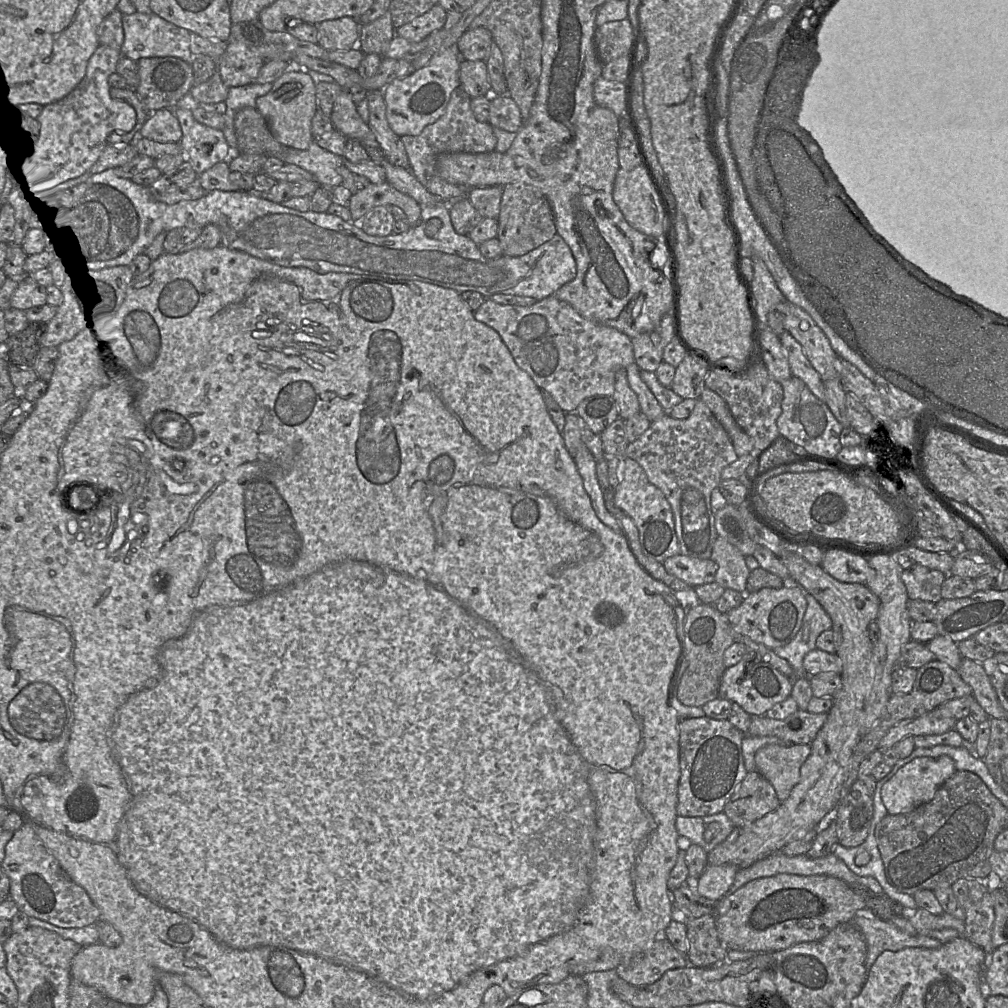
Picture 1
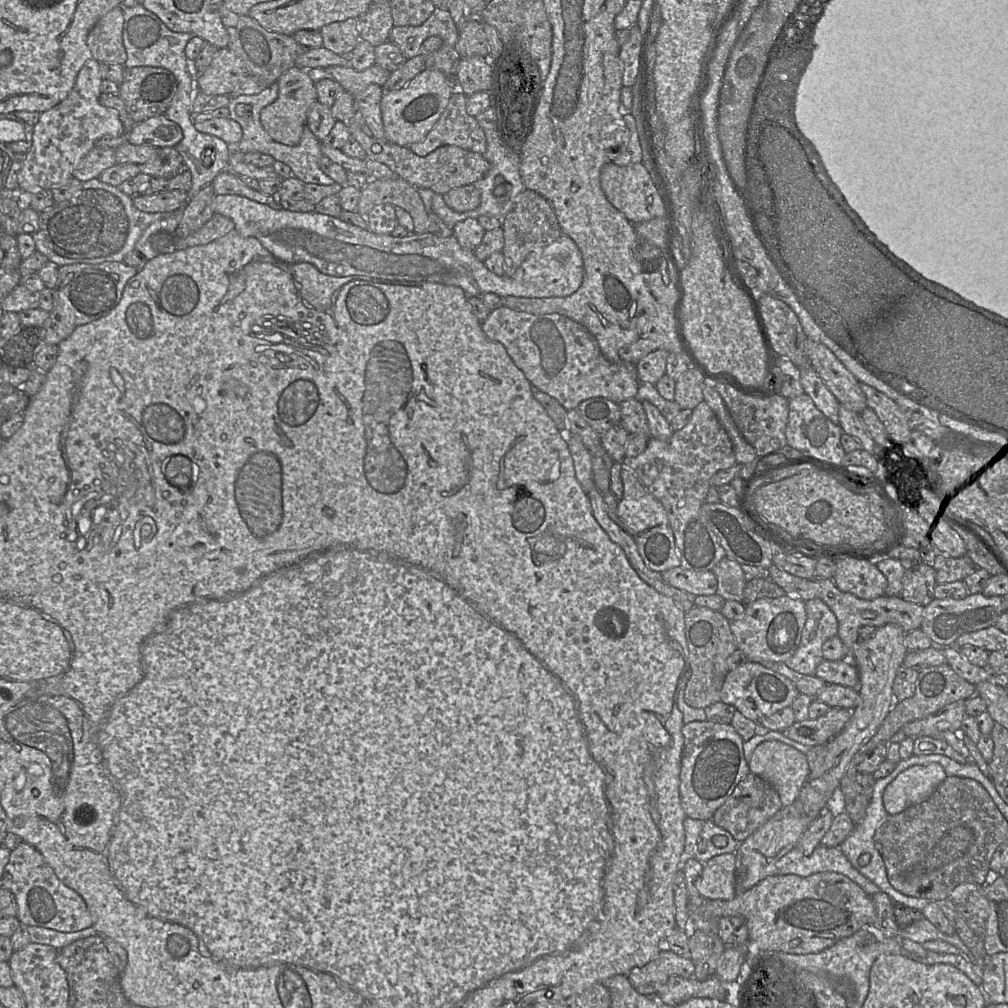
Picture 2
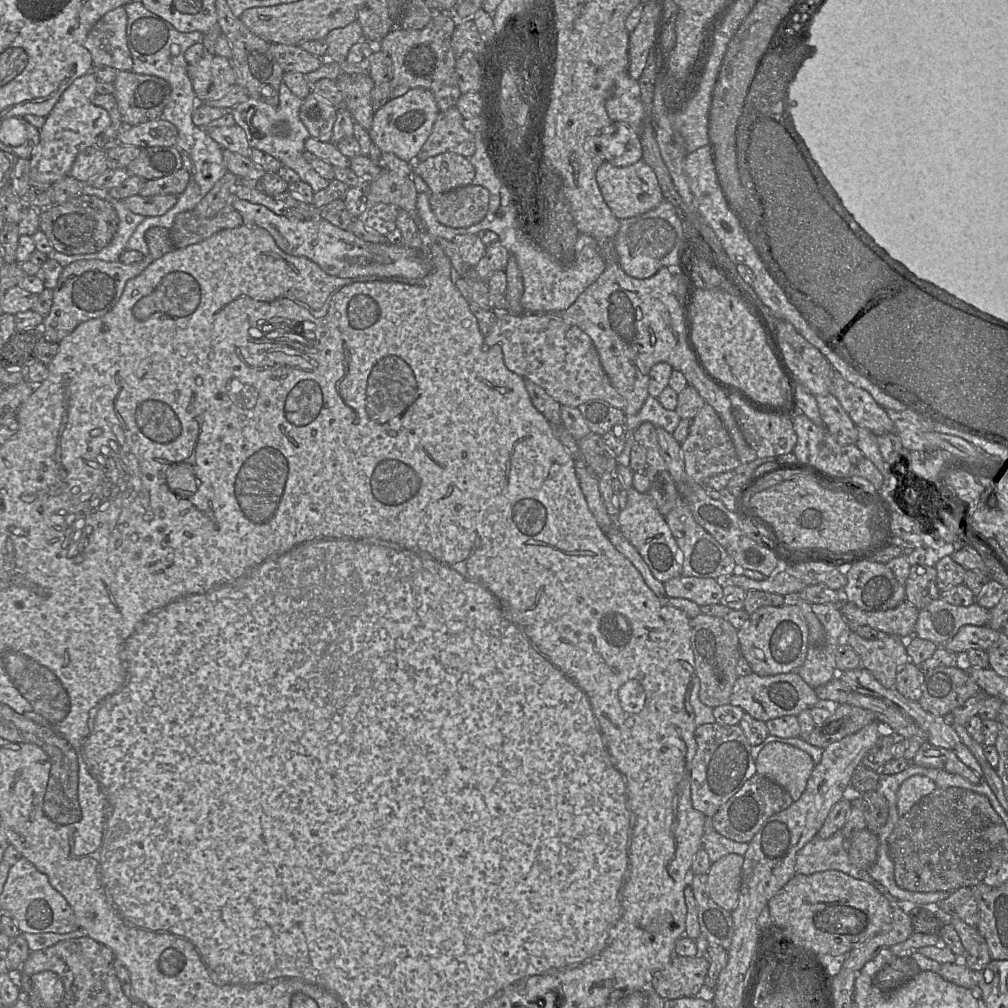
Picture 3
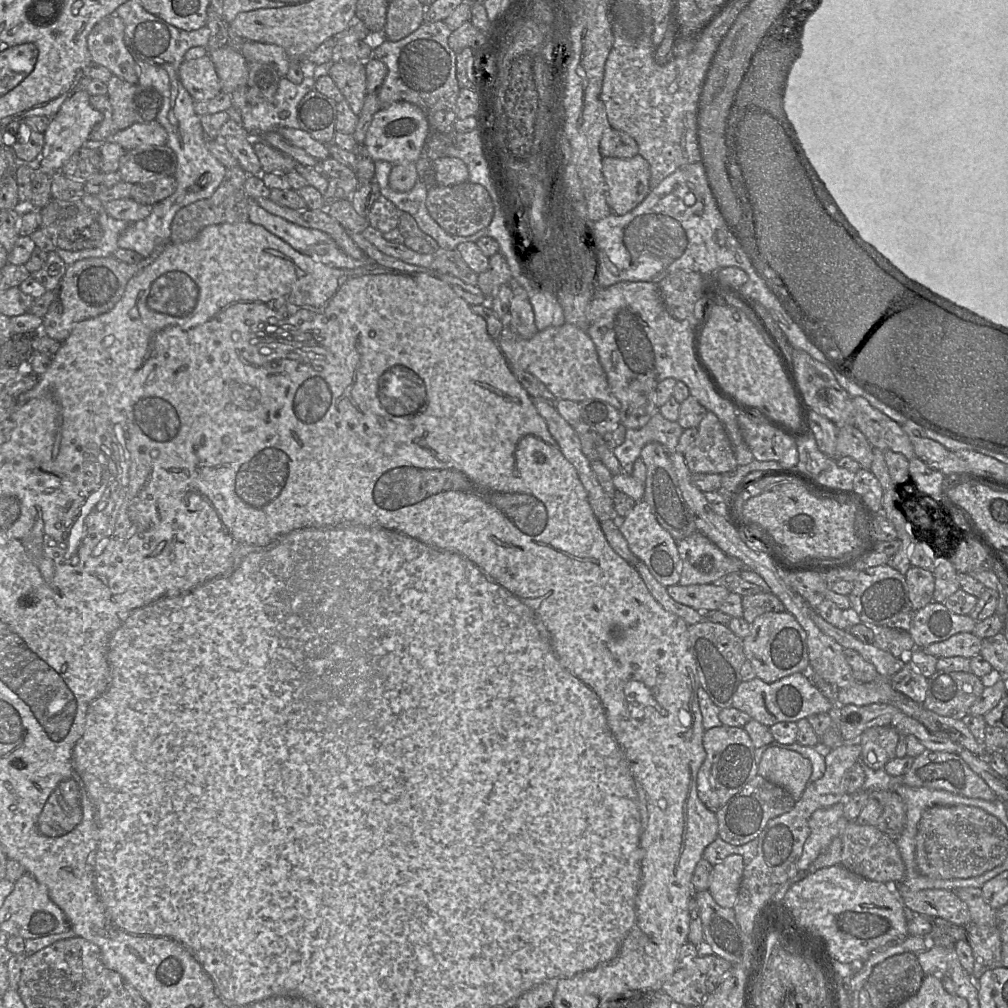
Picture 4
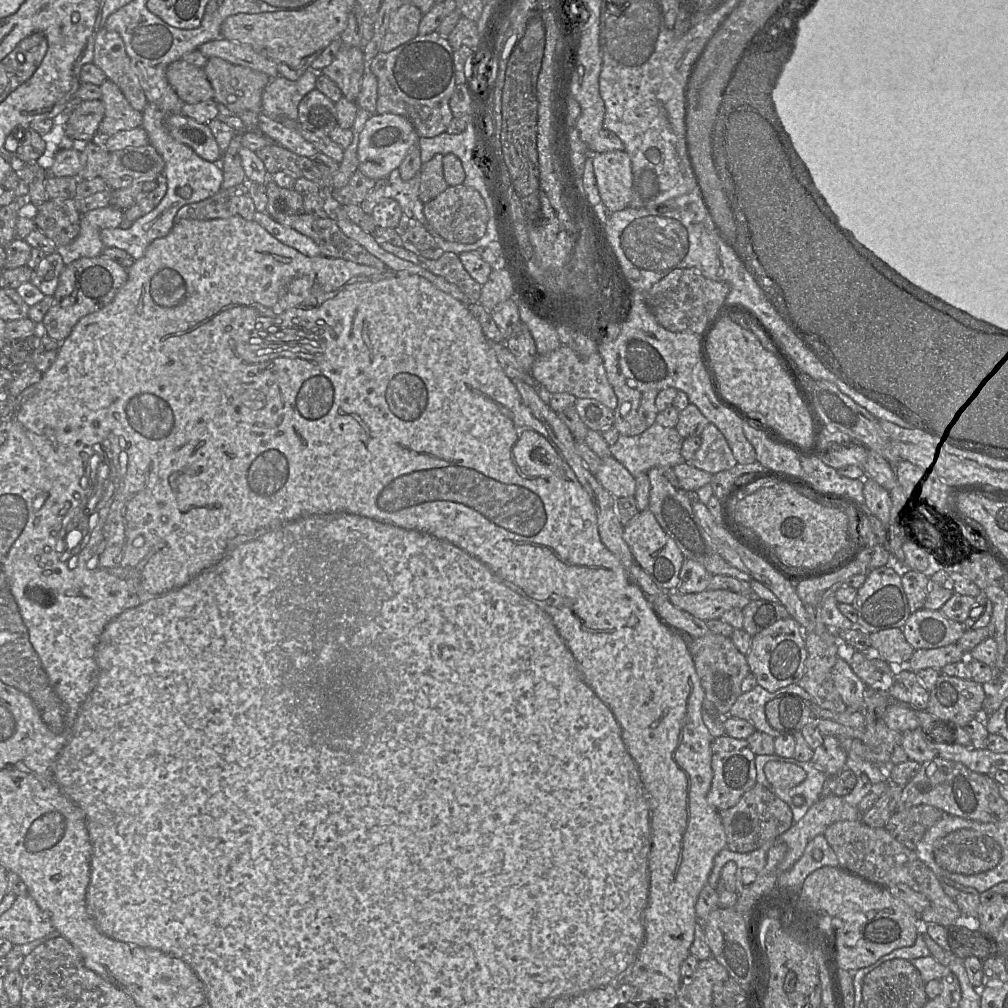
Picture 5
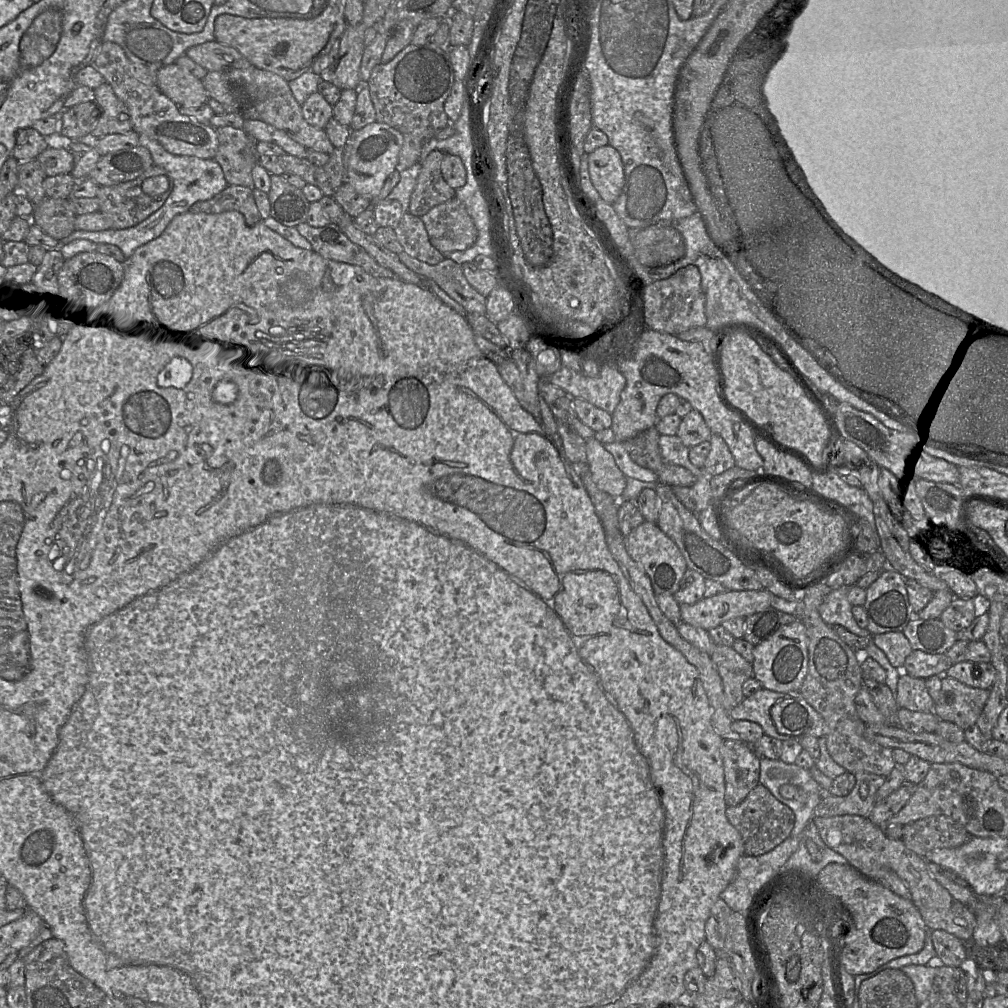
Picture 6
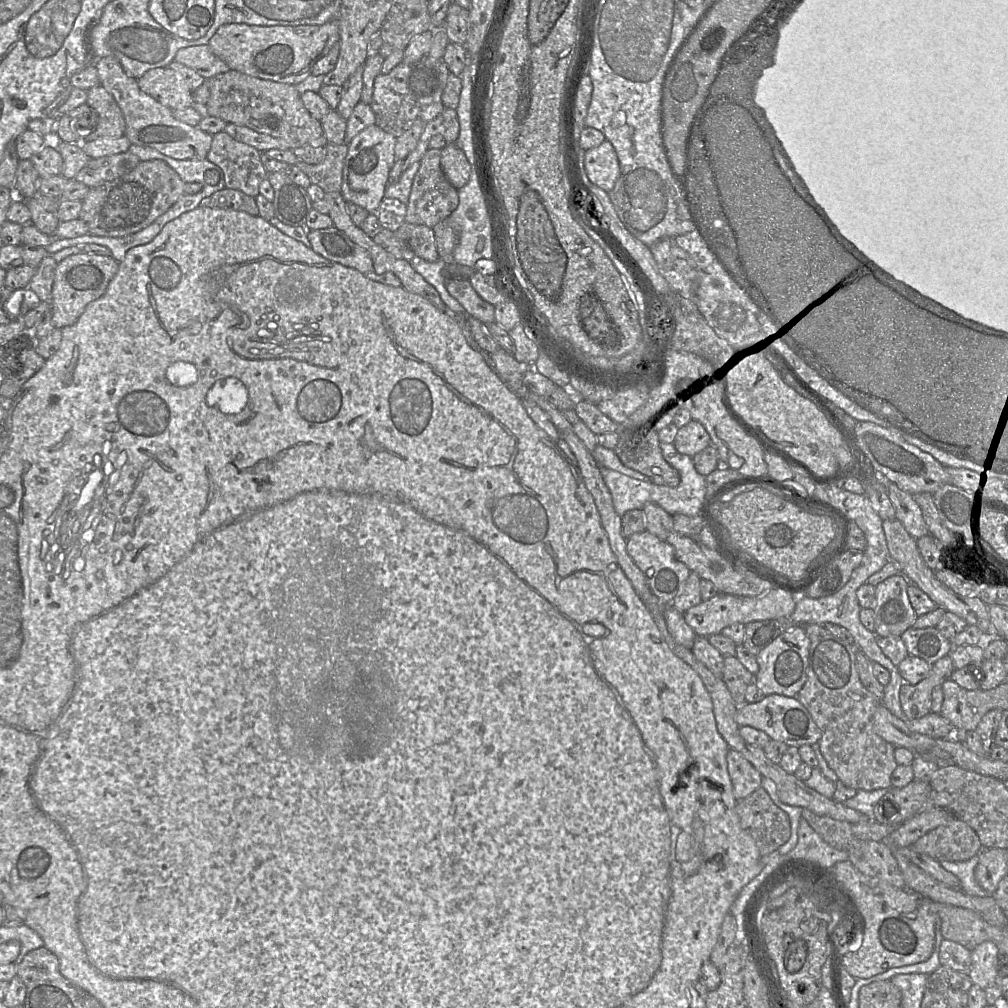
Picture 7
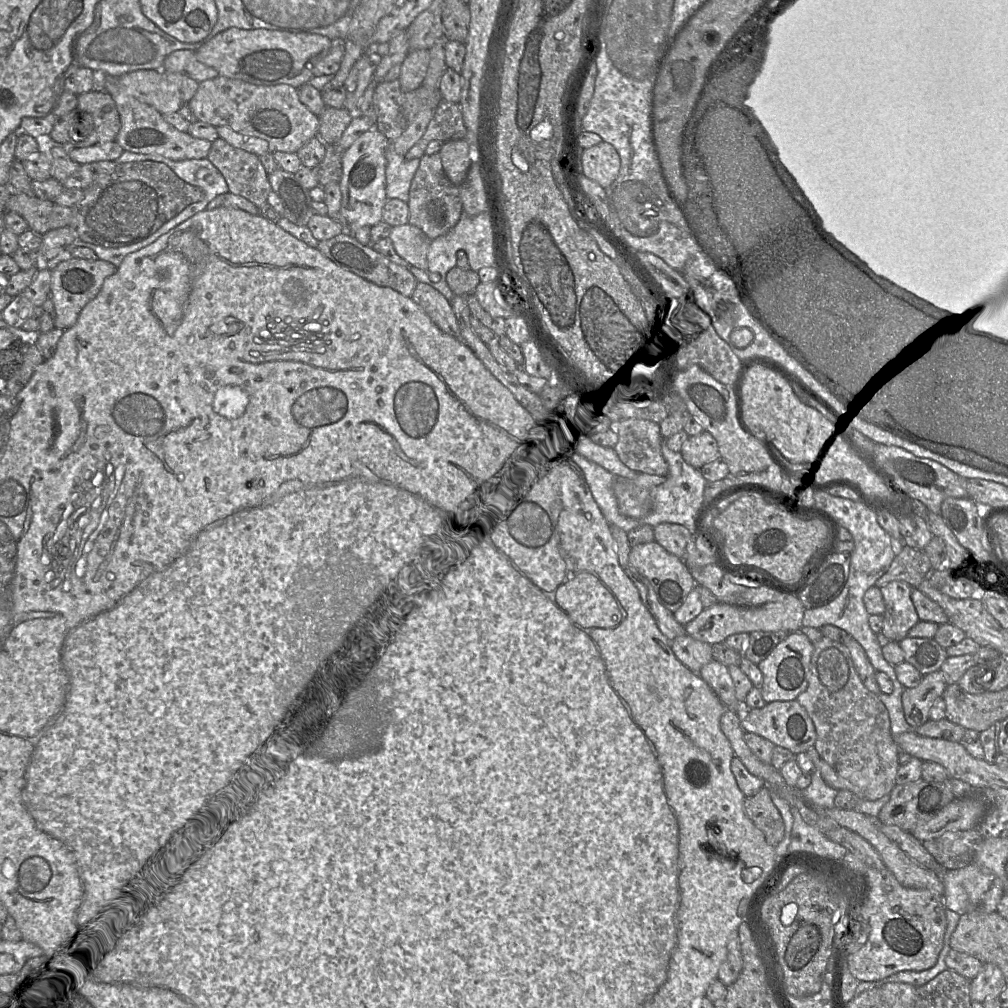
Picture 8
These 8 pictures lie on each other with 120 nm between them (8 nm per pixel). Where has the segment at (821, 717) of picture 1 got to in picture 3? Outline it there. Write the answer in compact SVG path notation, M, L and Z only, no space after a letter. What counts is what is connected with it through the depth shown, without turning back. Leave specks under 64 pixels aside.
M846 703L838 704L821 725L815 726L812 732L802 739L813 746L825 749L831 743L859 731L874 720L875 715L870 710Z

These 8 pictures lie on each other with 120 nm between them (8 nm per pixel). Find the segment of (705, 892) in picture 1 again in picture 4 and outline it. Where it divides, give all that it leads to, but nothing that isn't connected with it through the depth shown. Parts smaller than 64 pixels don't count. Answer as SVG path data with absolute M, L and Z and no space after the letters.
M731 854L712 867L707 890L719 906L734 907L743 868L743 858L739 854Z

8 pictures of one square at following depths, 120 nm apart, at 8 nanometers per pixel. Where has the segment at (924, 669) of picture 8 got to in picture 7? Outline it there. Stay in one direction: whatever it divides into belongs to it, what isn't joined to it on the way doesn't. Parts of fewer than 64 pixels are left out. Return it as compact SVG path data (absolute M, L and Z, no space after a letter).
M936 627L908 628L901 636L909 655L934 664L954 649L953 642L945 638Z

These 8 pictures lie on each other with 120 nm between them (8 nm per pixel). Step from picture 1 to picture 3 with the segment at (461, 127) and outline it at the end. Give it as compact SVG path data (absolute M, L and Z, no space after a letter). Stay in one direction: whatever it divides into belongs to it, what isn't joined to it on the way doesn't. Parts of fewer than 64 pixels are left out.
M456 106L440 111L416 161L425 161L445 152L453 152L468 159L472 157L476 150L474 134L464 128L463 120Z

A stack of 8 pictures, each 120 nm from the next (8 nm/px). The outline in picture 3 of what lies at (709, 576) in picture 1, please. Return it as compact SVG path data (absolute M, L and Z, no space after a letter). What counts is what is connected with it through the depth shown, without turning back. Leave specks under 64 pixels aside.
M679 575L663 583L665 592L674 598L685 598L700 607L720 603L723 597L722 581Z

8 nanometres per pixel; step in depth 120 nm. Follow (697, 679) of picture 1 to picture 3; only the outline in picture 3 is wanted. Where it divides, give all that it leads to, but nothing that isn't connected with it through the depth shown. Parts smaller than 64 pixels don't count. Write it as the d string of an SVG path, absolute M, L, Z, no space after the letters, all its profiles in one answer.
M700 613L689 620L691 647L695 672L700 680L699 698L703 704L715 708L730 704L733 686L738 678L736 665L742 656L737 629L725 618Z

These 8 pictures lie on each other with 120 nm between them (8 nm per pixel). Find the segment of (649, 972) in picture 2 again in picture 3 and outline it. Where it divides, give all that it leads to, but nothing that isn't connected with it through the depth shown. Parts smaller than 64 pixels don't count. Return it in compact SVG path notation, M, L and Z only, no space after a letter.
M674 955L671 961L653 973L649 985L664 1000L701 995L709 962L703 955Z

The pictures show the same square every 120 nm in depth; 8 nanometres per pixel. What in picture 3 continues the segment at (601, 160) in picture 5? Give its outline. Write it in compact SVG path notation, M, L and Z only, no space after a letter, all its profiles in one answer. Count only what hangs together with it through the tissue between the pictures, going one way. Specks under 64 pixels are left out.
M643 160L625 167L603 162L597 169L596 181L604 201L619 220L646 213L664 199L655 172Z

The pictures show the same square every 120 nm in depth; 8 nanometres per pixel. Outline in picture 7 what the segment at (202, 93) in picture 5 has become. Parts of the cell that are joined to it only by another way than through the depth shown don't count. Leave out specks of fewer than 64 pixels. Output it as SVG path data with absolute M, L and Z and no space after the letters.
M167 67L154 68L137 79L139 88L171 110L192 106L193 91Z

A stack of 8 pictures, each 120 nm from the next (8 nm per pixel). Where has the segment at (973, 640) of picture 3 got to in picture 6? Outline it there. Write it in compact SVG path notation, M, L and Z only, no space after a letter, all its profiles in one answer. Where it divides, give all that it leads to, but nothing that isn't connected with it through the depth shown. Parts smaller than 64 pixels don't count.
M913 650L901 670L914 678L927 679L934 675L944 675L952 665L945 653L929 654Z

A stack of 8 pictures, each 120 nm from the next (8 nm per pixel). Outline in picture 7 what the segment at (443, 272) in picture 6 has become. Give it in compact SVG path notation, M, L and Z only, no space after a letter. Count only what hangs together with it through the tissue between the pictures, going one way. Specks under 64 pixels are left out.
M447 279L446 288L463 306L468 317L474 317L482 323L495 321L495 306L480 297L469 279Z

